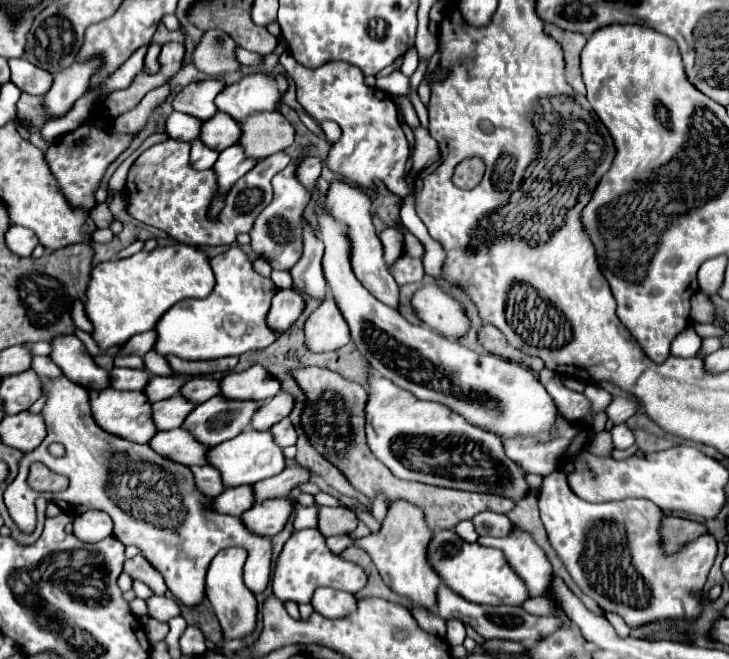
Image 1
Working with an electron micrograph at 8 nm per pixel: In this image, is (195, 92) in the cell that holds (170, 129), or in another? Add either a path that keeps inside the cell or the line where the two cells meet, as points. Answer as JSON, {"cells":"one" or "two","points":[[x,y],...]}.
{"cells":"two","points":[[174,110],[182,112],[186,115],[194,116],[196,119],[199,119],[202,122]]}

